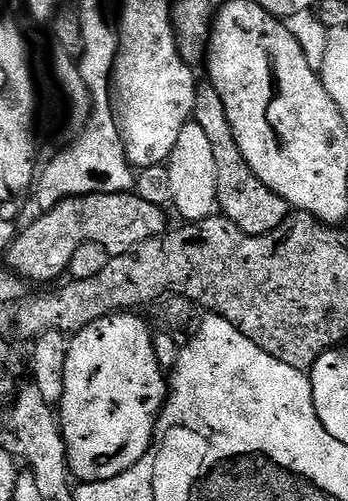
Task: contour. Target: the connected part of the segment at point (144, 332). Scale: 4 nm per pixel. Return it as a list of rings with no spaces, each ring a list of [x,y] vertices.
[[[137,313],[108,315],[87,325],[69,339],[59,422],[61,436],[65,439],[65,458],[74,480],[98,483],[119,477],[136,465],[144,455],[148,455],[149,448],[153,446],[157,418],[160,417],[167,398],[167,375],[166,372],[165,375],[161,372],[161,363],[153,348],[154,332],[150,324],[146,323]]]

